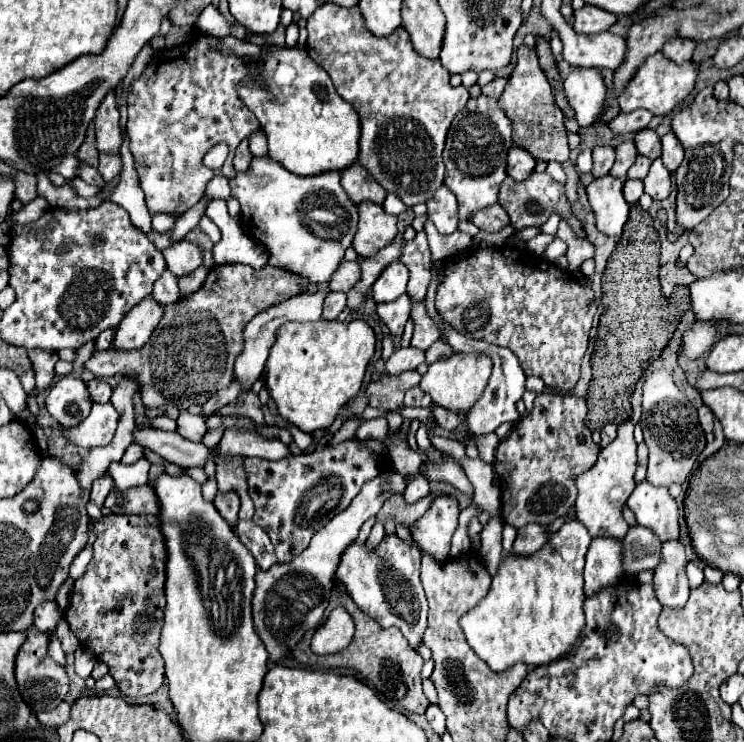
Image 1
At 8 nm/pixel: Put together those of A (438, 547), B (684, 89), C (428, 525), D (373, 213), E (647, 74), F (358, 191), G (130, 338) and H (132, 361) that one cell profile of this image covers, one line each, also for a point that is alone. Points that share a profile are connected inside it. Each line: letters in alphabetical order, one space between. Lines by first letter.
A C
B E
D
F
G
H

